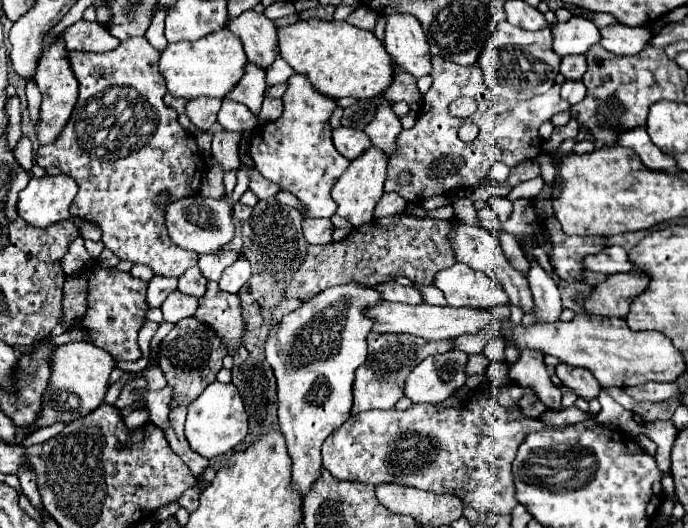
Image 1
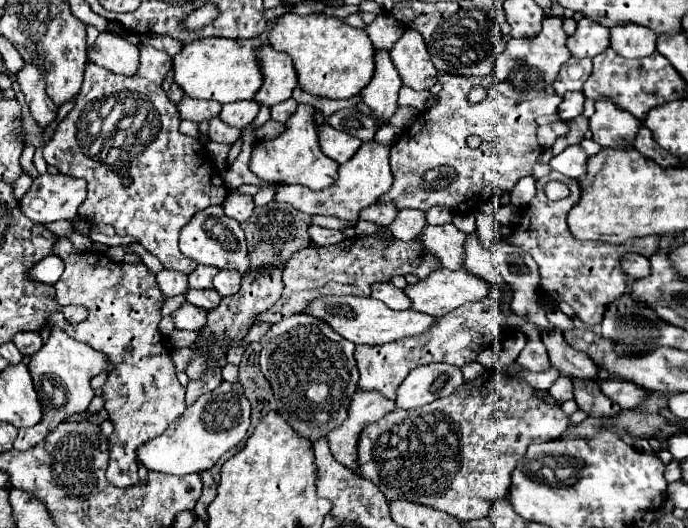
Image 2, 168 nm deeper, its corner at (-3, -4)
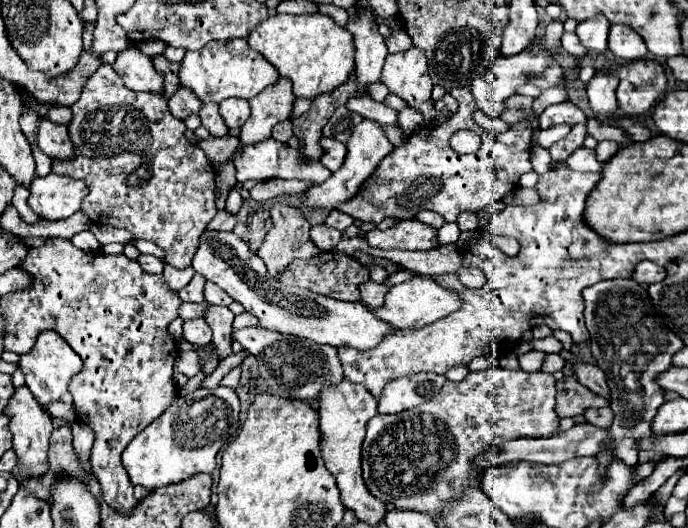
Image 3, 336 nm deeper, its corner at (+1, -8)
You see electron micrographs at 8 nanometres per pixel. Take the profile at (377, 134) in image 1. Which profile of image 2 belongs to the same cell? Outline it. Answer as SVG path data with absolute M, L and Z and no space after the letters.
M387 51L375 53L375 75L371 83L361 91L361 99L373 111L377 123L389 123L397 111L397 93L401 89L401 77L393 67Z

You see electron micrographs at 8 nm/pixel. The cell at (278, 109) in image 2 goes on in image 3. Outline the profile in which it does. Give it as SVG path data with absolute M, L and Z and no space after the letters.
M287 119L285 123L277 123L277 127L273 129L273 139L275 141L281 141L281 143L287 143L291 139L293 131L291 131L291 121Z

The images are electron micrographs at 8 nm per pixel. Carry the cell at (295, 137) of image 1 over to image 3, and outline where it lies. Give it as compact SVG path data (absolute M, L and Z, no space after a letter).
M267 139L265 143L257 143L253 147L243 147L239 153L237 153L237 159L235 159L235 167L237 167L237 181L243 183L243 181L249 181L249 179L255 179L255 181L267 181L267 179L303 179L303 181L313 181L315 185L323 183L325 179L329 179L329 171L325 167L321 167L321 163L317 161L309 161L301 155L301 149L293 149L289 145L283 145L283 143L277 143L275 139Z

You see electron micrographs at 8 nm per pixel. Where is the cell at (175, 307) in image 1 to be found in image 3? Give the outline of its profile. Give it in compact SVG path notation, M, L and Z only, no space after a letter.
M203 319L185 321L185 325L183 325L183 339L187 339L189 343L197 343L197 345L209 345L211 343L209 325Z

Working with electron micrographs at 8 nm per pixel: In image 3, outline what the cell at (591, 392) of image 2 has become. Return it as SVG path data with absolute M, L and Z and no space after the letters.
M601 407L601 409L589 409L585 411L585 419L601 429L609 429L613 423L613 411L609 407Z

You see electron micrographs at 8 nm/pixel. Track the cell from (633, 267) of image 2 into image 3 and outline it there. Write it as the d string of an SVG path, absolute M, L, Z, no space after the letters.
M637 263L635 271L633 271L633 279L637 279L637 283L645 283L645 285L659 283L665 277L667 277L667 269L659 267L655 263Z

